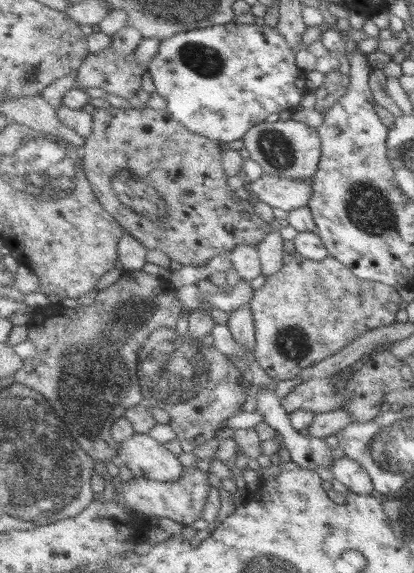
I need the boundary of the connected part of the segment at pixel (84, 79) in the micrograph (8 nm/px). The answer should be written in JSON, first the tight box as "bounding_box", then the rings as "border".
{"bounding_box":[75,47,149,99],"border":[[[109,47],[88,57],[77,75],[75,87],[99,87],[131,99],[143,91],[143,77],[148,70],[149,67],[135,61],[135,53],[125,57]]]}

